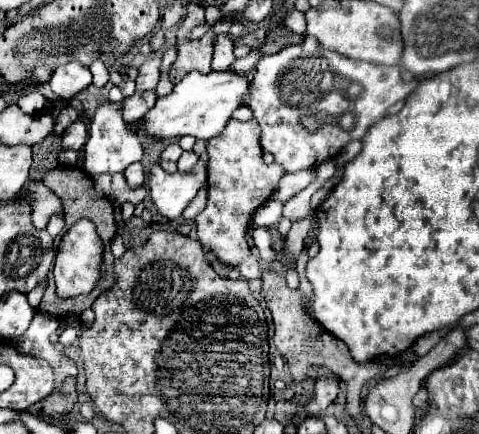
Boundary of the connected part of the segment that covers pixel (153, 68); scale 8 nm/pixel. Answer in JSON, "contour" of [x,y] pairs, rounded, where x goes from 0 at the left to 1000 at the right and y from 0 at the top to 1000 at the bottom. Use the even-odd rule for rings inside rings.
{"contour":[[[315,131],[290,154],[290,177],[286,177],[286,210],[290,214],[328,200],[332,154],[336,154],[336,136],[332,131]]]}

